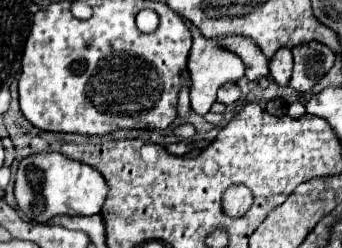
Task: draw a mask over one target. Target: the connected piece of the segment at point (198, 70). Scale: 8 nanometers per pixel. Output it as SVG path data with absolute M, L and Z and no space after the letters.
M186 21L190 31L192 31L192 37L194 37L194 45L190 49L190 55L188 55L188 71L192 75L192 87L190 87L190 101L192 101L192 109L198 113L198 115L206 115L214 103L214 95L216 91L228 83L228 81L238 81L244 77L244 61L238 57L238 55L232 55L230 51L224 51L220 49L214 41L210 39L204 39L200 35L200 31L190 23Z

